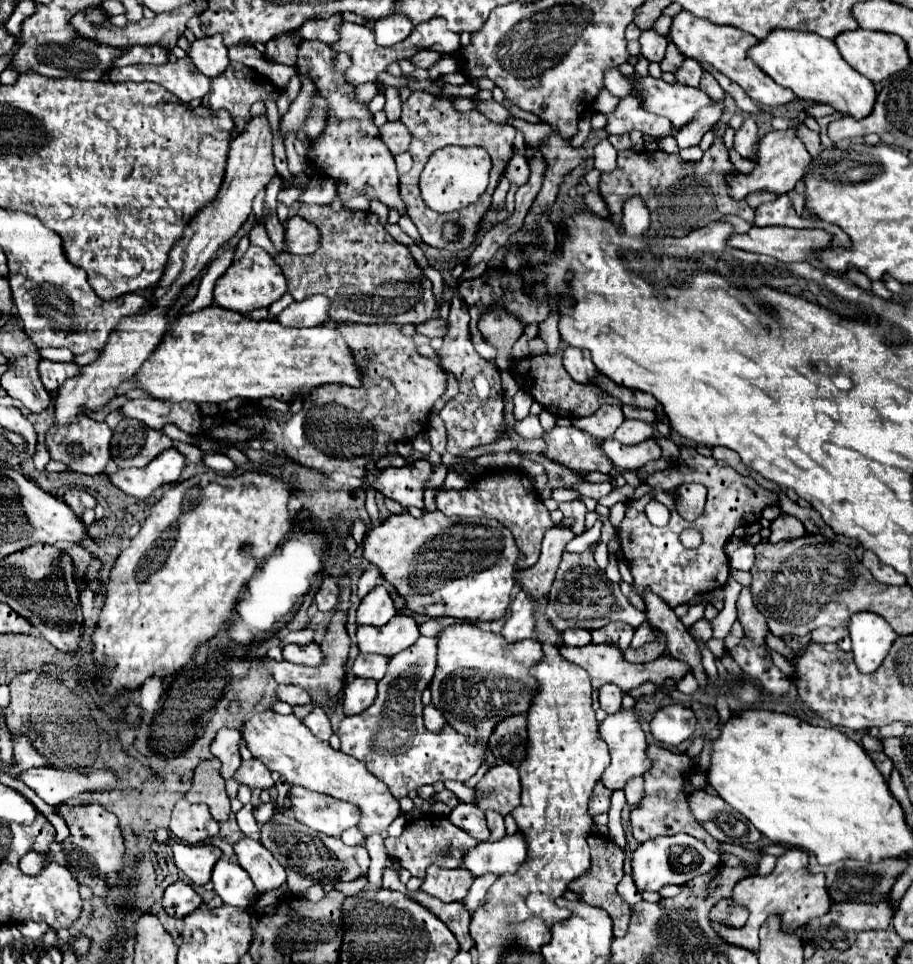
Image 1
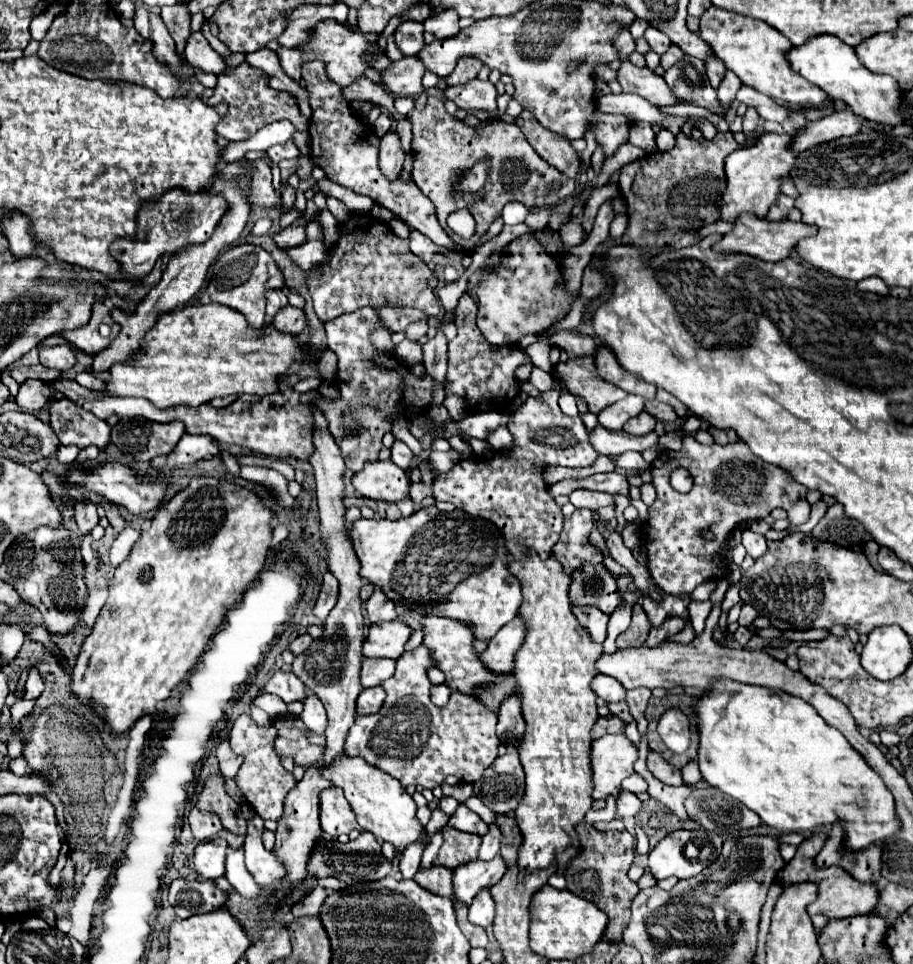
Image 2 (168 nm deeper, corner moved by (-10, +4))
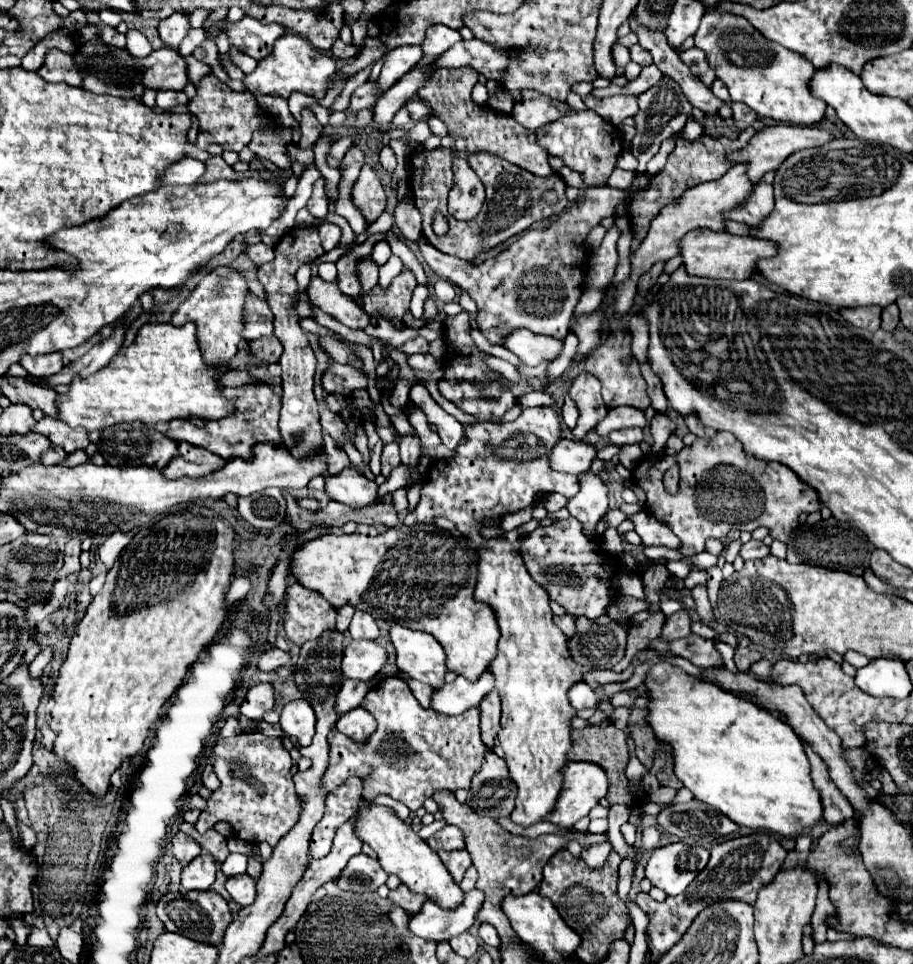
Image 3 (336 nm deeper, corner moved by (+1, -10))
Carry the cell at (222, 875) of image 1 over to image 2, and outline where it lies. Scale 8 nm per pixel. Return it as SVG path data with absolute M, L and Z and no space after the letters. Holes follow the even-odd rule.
M242 849L230 851L226 857L226 875L230 885L244 897L244 899L268 899L270 895L264 895L264 889L256 885L254 877L250 877L250 871L244 865L244 853Z

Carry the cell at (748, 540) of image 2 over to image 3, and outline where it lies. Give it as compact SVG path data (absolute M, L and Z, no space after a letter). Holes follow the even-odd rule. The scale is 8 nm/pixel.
M751 539L749 543L745 543L741 547L741 557L743 559L763 559L767 555L769 555L769 545L765 545L763 541Z

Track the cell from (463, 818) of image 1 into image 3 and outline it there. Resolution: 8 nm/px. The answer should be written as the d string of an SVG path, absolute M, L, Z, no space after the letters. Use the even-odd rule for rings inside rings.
M445 825L441 831L437 831L433 837L427 839L427 845L433 851L455 851L455 849L465 849L465 841L463 841L463 833L453 827L453 825Z

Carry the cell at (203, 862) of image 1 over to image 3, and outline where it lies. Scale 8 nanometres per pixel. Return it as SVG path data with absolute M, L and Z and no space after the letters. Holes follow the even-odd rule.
M201 853L199 857L195 857L189 865L183 867L181 873L181 885L191 891L191 889L209 889L215 881L215 859L211 859L211 855Z

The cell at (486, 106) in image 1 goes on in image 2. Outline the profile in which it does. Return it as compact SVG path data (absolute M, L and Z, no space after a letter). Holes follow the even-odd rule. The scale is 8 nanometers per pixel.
M472 79L464 85L446 87L444 95L446 95L446 99L452 99L464 111L494 113L498 109L498 105L496 105L496 95L498 93L496 93L496 89L490 81Z

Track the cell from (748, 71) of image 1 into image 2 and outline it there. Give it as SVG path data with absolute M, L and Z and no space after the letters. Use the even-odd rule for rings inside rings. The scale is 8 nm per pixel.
M710 7L700 17L700 37L712 47L714 55L726 63L726 69L734 71L744 85L754 87L776 103L792 107L818 107L828 97L822 89L818 89L816 85L812 85L790 69L788 61L784 59L784 53L792 47L792 43L764 21L740 17L718 7Z

